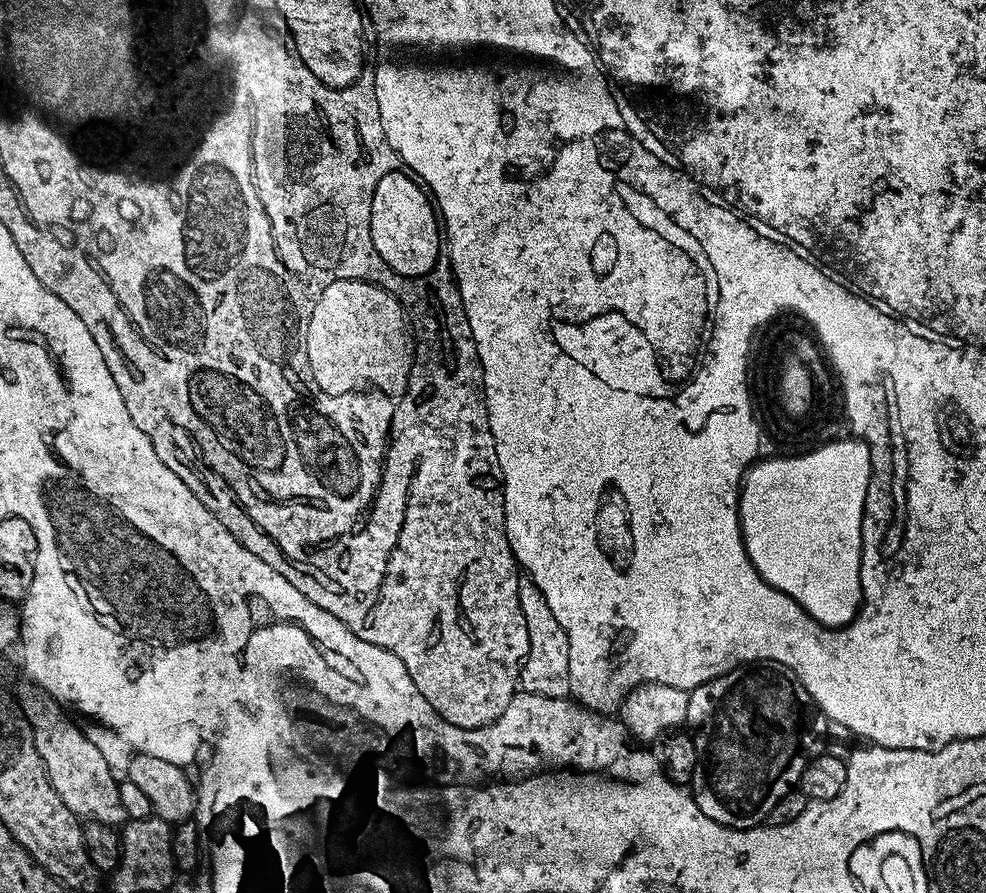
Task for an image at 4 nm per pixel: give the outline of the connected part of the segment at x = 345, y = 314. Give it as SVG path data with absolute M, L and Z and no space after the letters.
M350 279L326 287L307 323L306 344L314 380L331 396L371 388L396 400L409 384L415 349L406 313L399 299L377 284Z

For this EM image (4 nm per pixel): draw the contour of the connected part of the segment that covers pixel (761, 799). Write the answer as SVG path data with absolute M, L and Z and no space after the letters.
M749 662L742 668L730 670L724 676L719 676L702 686L691 689L688 692L686 728L694 742L696 753L700 755L700 762L696 765L690 785L690 791L692 797L696 799L698 810L702 810L702 814L706 814L706 818L718 822L724 828L755 828L763 825L768 819L770 810L774 810L775 804L778 803L778 798L782 798L787 792L793 791L799 785L802 770L806 770L810 761L824 751L824 726L825 721L822 719L822 713L810 698L810 694L806 694L806 686L802 682L798 682L795 674L781 664Z

